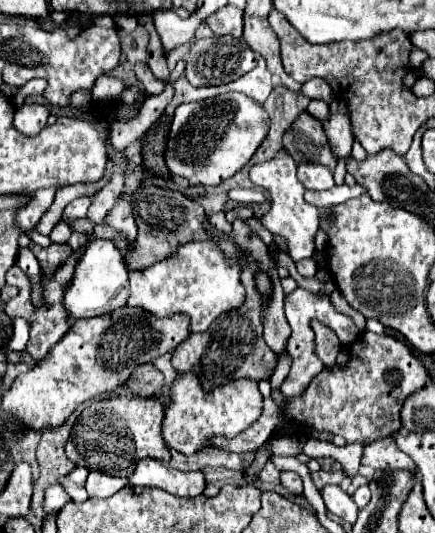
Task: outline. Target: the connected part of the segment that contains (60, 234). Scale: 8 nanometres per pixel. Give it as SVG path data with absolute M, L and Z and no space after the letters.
M58 223L58 225L52 229L52 233L50 233L50 239L52 239L54 243L68 243L70 235L72 235L70 227L68 227L66 223Z

